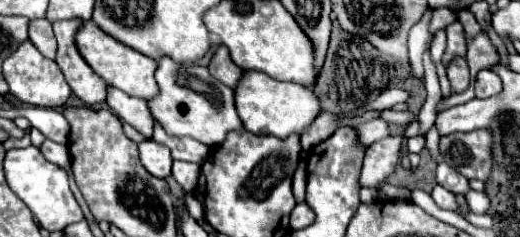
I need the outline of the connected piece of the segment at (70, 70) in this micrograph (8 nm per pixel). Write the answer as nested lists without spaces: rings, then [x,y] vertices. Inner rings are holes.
[[[67,19],[67,21],[55,21],[53,33],[59,43],[57,51],[57,65],[61,67],[65,81],[69,83],[71,91],[89,107],[105,103],[107,95],[107,83],[101,79],[93,69],[85,63],[85,59],[79,55],[75,45],[75,33],[83,21],[79,19]]]

